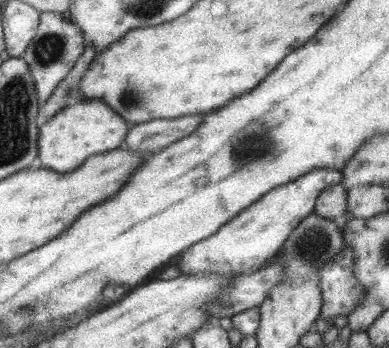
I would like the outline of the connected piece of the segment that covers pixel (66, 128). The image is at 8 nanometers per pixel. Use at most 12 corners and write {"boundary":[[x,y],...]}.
{"boundary":[[99,98],[41,128],[43,166],[61,174],[119,150],[131,130]]}

